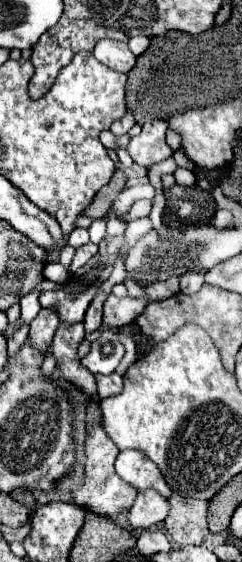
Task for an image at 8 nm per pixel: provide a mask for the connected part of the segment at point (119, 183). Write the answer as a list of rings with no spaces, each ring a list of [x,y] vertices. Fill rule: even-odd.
[[[115,170],[113,174],[113,180],[101,188],[101,192],[97,192],[97,196],[93,198],[93,202],[89,204],[89,208],[85,210],[85,216],[91,216],[91,218],[105,218],[113,200],[117,198],[117,194],[125,188],[125,182],[127,182],[127,176],[123,170]]]

